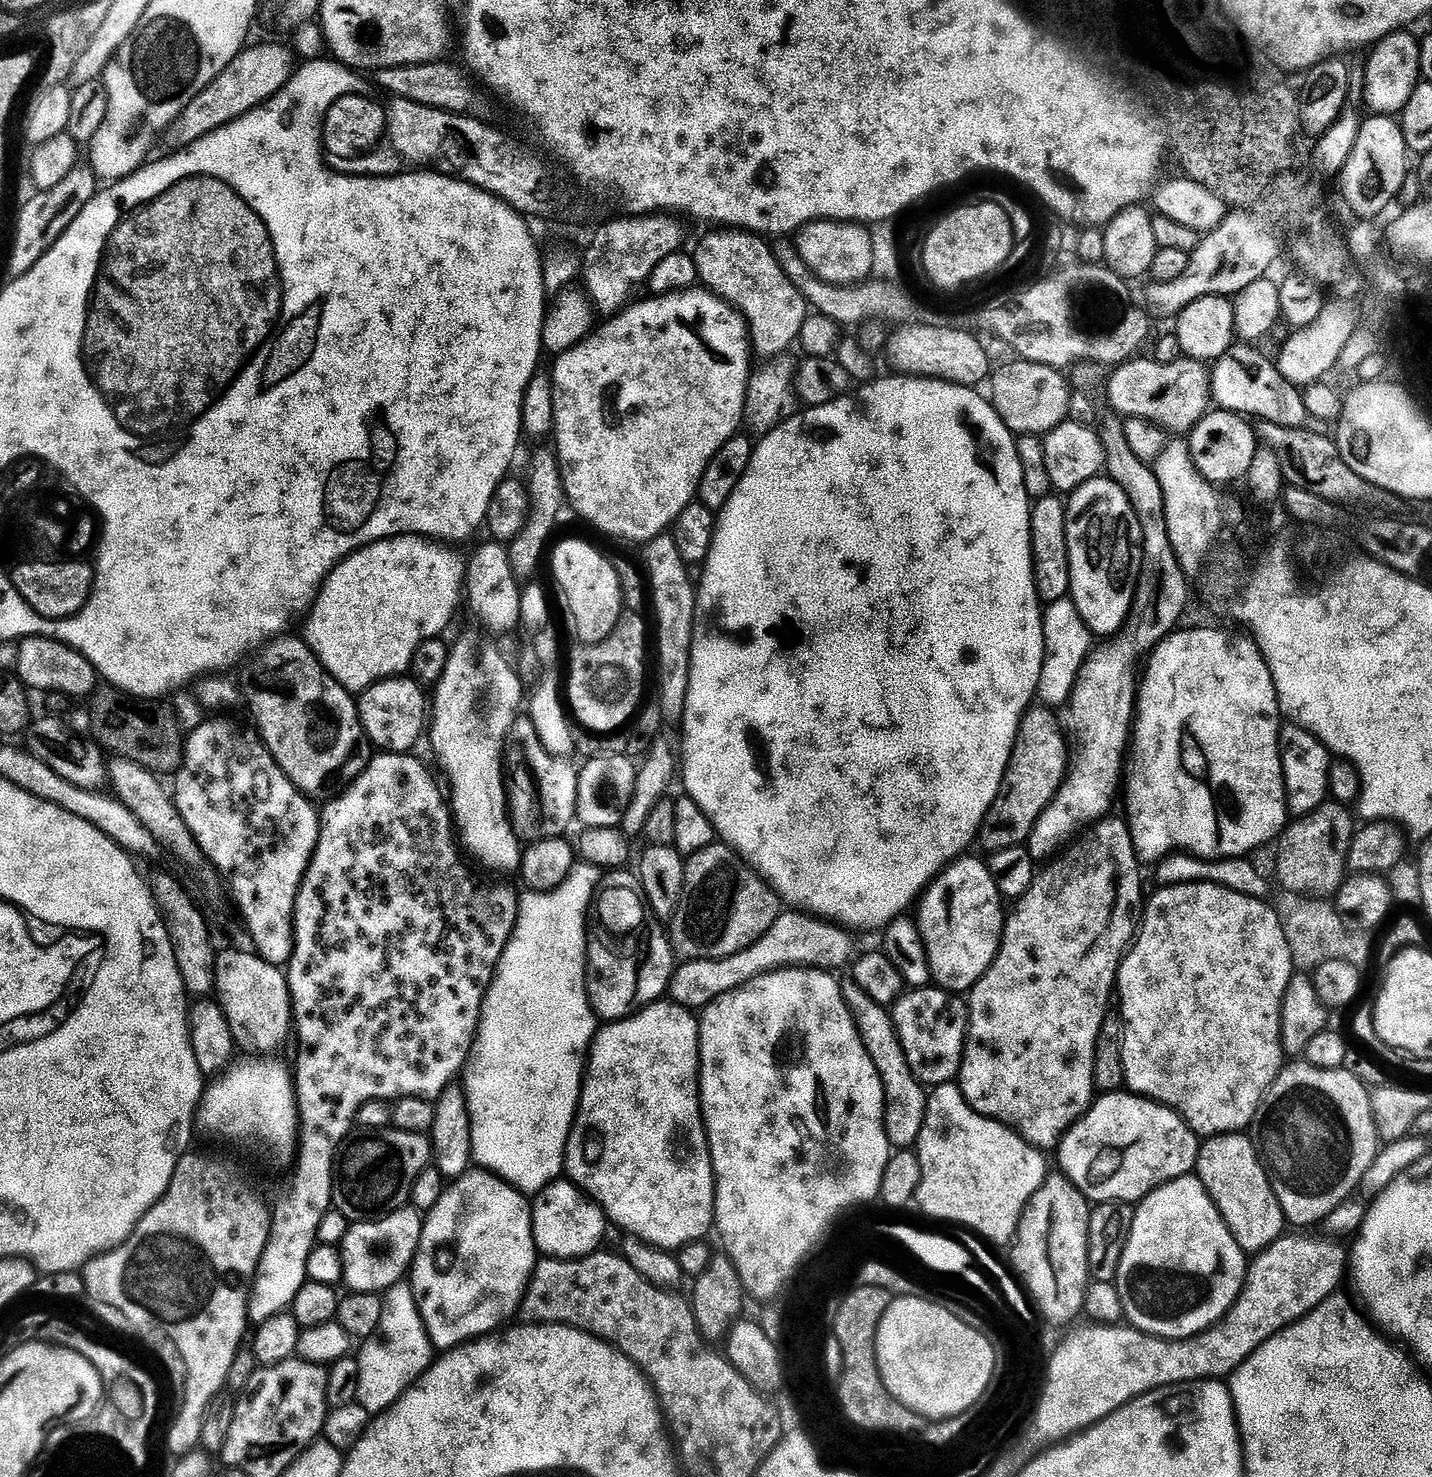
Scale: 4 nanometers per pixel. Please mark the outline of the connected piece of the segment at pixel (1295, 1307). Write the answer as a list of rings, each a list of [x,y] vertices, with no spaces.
[[[1285,1234],[1259,1253],[1248,1265],[1239,1298],[1213,1328],[1185,1340],[1160,1344],[1160,1380],[1156,1380],[1156,1387],[1189,1384],[1195,1380],[1223,1381],[1231,1377],[1262,1342],[1310,1314],[1326,1298],[1337,1295],[1336,1287],[1343,1276],[1345,1279],[1350,1256],[1343,1243],[1319,1239],[1306,1240]]]

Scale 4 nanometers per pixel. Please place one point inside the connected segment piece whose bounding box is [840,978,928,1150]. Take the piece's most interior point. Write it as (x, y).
(905, 1099)

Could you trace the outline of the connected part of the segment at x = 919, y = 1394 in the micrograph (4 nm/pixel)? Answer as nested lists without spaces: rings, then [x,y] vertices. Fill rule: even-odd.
[[[906,1296],[895,1297],[886,1314],[882,1314],[876,1339],[876,1357],[888,1393],[902,1402],[902,1406],[914,1410],[929,1421],[965,1415],[969,1411],[967,1408],[974,1407],[983,1398],[996,1372],[996,1360],[998,1364],[997,1349],[982,1340],[978,1330],[966,1326],[966,1322],[954,1318],[954,1314],[943,1310],[942,1306]]]

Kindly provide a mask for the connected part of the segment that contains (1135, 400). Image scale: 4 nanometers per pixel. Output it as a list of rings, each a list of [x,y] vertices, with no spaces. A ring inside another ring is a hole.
[[[1155,358],[1140,359],[1126,360],[1111,369],[1112,376],[1107,377],[1107,403],[1124,418],[1137,416],[1173,437],[1187,437],[1214,404],[1209,365],[1187,358],[1165,364]]]

